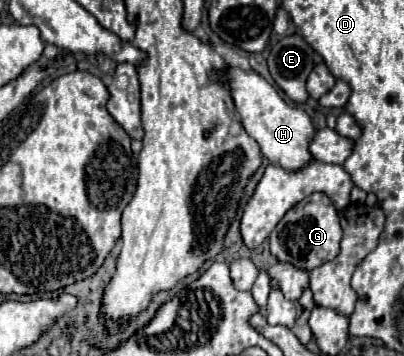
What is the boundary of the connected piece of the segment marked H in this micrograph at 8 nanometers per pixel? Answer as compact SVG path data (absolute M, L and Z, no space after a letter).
M229 68L227 72L223 72L223 76L227 78L227 86L231 88L231 96L241 116L243 128L251 138L257 140L265 158L269 158L273 164L289 172L297 172L315 160L313 154L309 152L309 144L315 136L315 128L305 110L289 106L277 94L277 90L255 72L247 74L239 68Z

